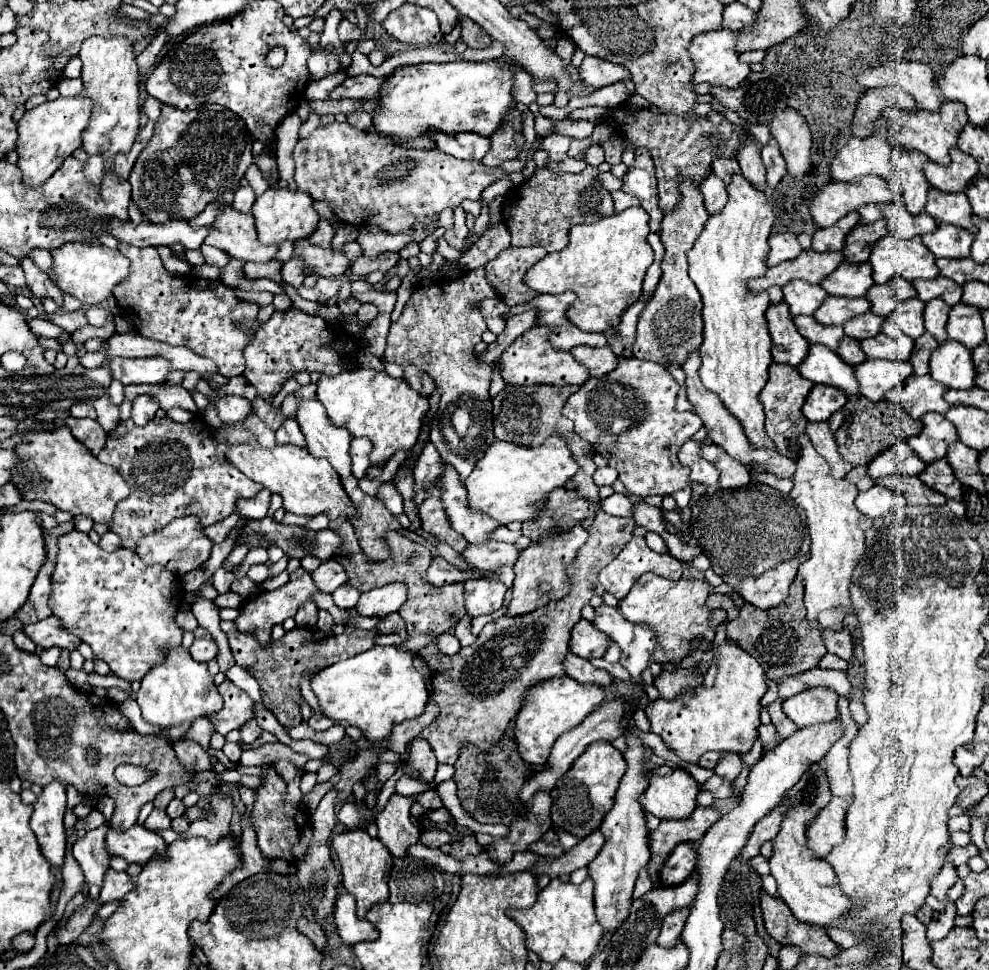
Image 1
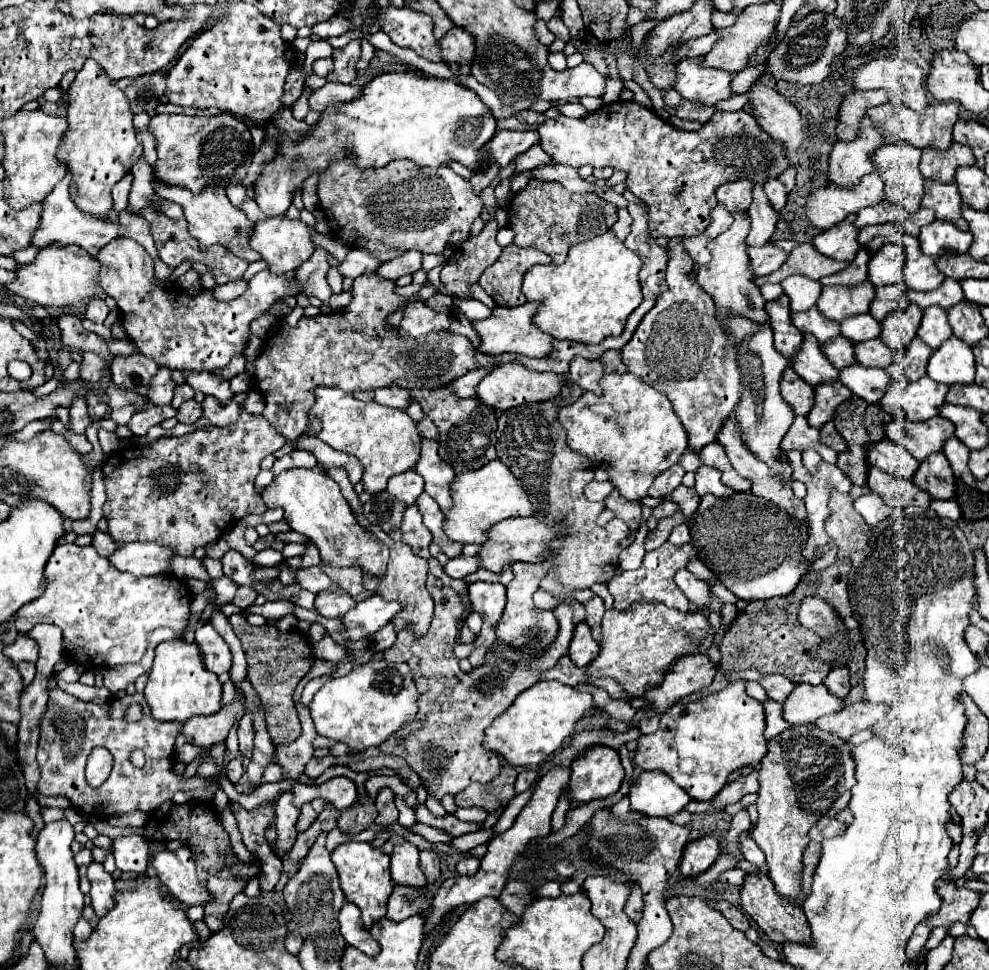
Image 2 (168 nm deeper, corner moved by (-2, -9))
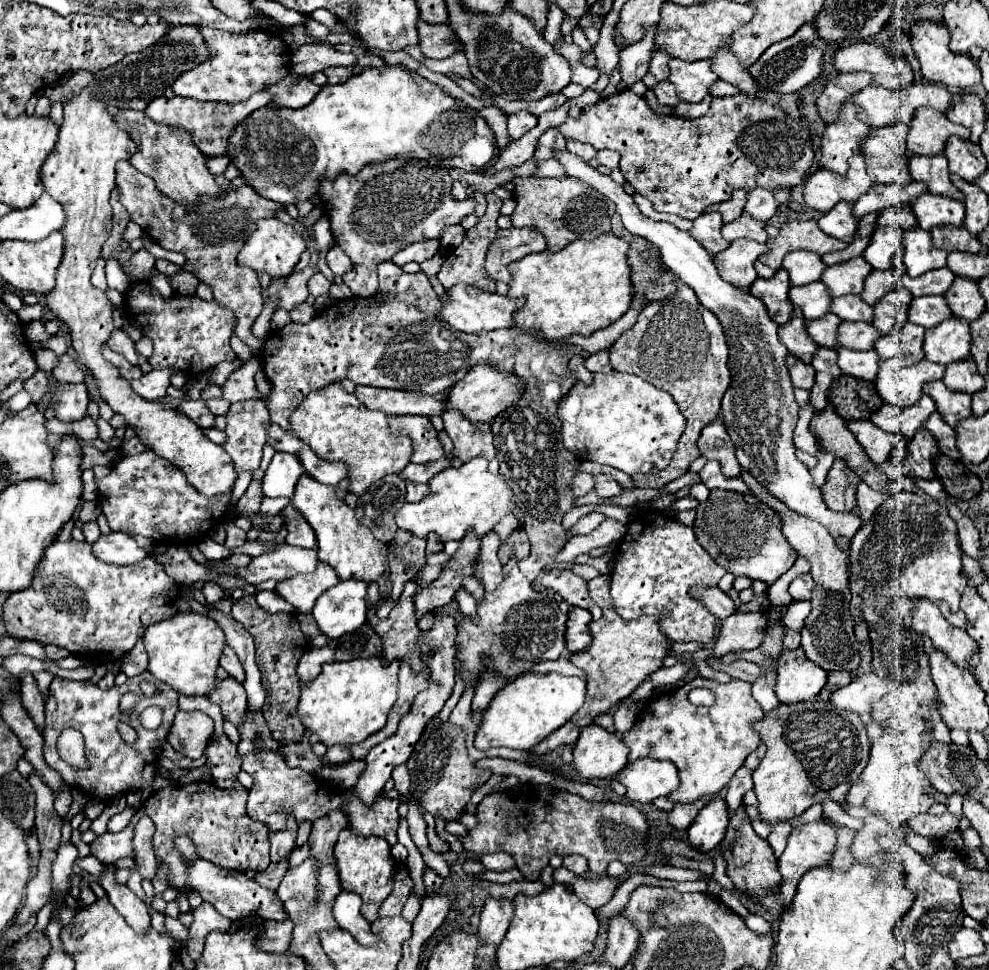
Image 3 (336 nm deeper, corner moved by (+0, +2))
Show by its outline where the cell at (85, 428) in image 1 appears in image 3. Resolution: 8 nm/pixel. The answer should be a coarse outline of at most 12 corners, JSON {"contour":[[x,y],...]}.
{"contour":[[37,370],[25,384],[33,402],[41,400],[47,390],[47,374]]}

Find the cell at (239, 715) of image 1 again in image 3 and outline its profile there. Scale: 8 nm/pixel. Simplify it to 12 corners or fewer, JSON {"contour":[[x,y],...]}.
{"contour":[[179,710],[167,742],[193,760],[213,734],[203,712]]}

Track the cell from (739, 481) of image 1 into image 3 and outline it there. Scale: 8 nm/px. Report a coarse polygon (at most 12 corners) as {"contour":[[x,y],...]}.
{"contour":[[721,418],[699,436],[699,450],[723,474],[741,476],[733,442]]}

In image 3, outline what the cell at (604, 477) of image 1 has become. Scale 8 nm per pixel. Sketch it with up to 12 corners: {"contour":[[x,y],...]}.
{"contour":[[577,472],[571,482],[575,496],[593,490],[593,476]]}

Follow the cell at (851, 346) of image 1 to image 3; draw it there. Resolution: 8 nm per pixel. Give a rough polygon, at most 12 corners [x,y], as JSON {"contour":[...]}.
{"contour":[[835,314],[807,320],[807,332],[815,344],[837,346]]}

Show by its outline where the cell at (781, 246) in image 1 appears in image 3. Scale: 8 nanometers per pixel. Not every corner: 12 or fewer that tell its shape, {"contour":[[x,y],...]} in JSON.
{"contour":[[741,238],[715,254],[723,280],[749,290],[767,244]]}

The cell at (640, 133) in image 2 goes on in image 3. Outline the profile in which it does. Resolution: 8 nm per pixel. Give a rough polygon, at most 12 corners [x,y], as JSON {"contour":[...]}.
{"contour":[[623,90],[559,126],[619,152],[657,212],[803,182],[811,136],[781,106],[713,98],[695,120]]}

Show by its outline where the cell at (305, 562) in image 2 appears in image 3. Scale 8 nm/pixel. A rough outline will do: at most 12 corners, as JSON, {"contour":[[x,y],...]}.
{"contour":[[293,504],[281,514],[289,534],[285,543],[315,548],[317,539],[307,520],[299,518]]}

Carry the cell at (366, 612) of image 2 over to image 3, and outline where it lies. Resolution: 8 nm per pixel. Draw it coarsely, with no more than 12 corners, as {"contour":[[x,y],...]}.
{"contour":[[345,580],[315,602],[313,616],[329,640],[365,624],[361,580]]}

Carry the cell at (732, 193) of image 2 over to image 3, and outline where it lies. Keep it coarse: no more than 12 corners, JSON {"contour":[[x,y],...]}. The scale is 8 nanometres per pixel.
{"contour":[[735,190],[731,200],[707,206],[719,212],[723,224],[741,216],[747,192]]}

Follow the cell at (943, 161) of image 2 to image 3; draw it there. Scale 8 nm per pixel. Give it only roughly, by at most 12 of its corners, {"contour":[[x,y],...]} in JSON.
{"contour":[[915,110],[907,136],[909,154],[943,152],[951,134],[969,138],[965,126],[943,112]]}

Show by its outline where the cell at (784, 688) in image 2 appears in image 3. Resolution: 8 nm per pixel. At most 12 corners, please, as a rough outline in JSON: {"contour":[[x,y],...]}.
{"contour":[[711,658],[713,670],[725,672],[737,680],[755,682],[761,668],[755,662],[735,660],[723,664]]}

